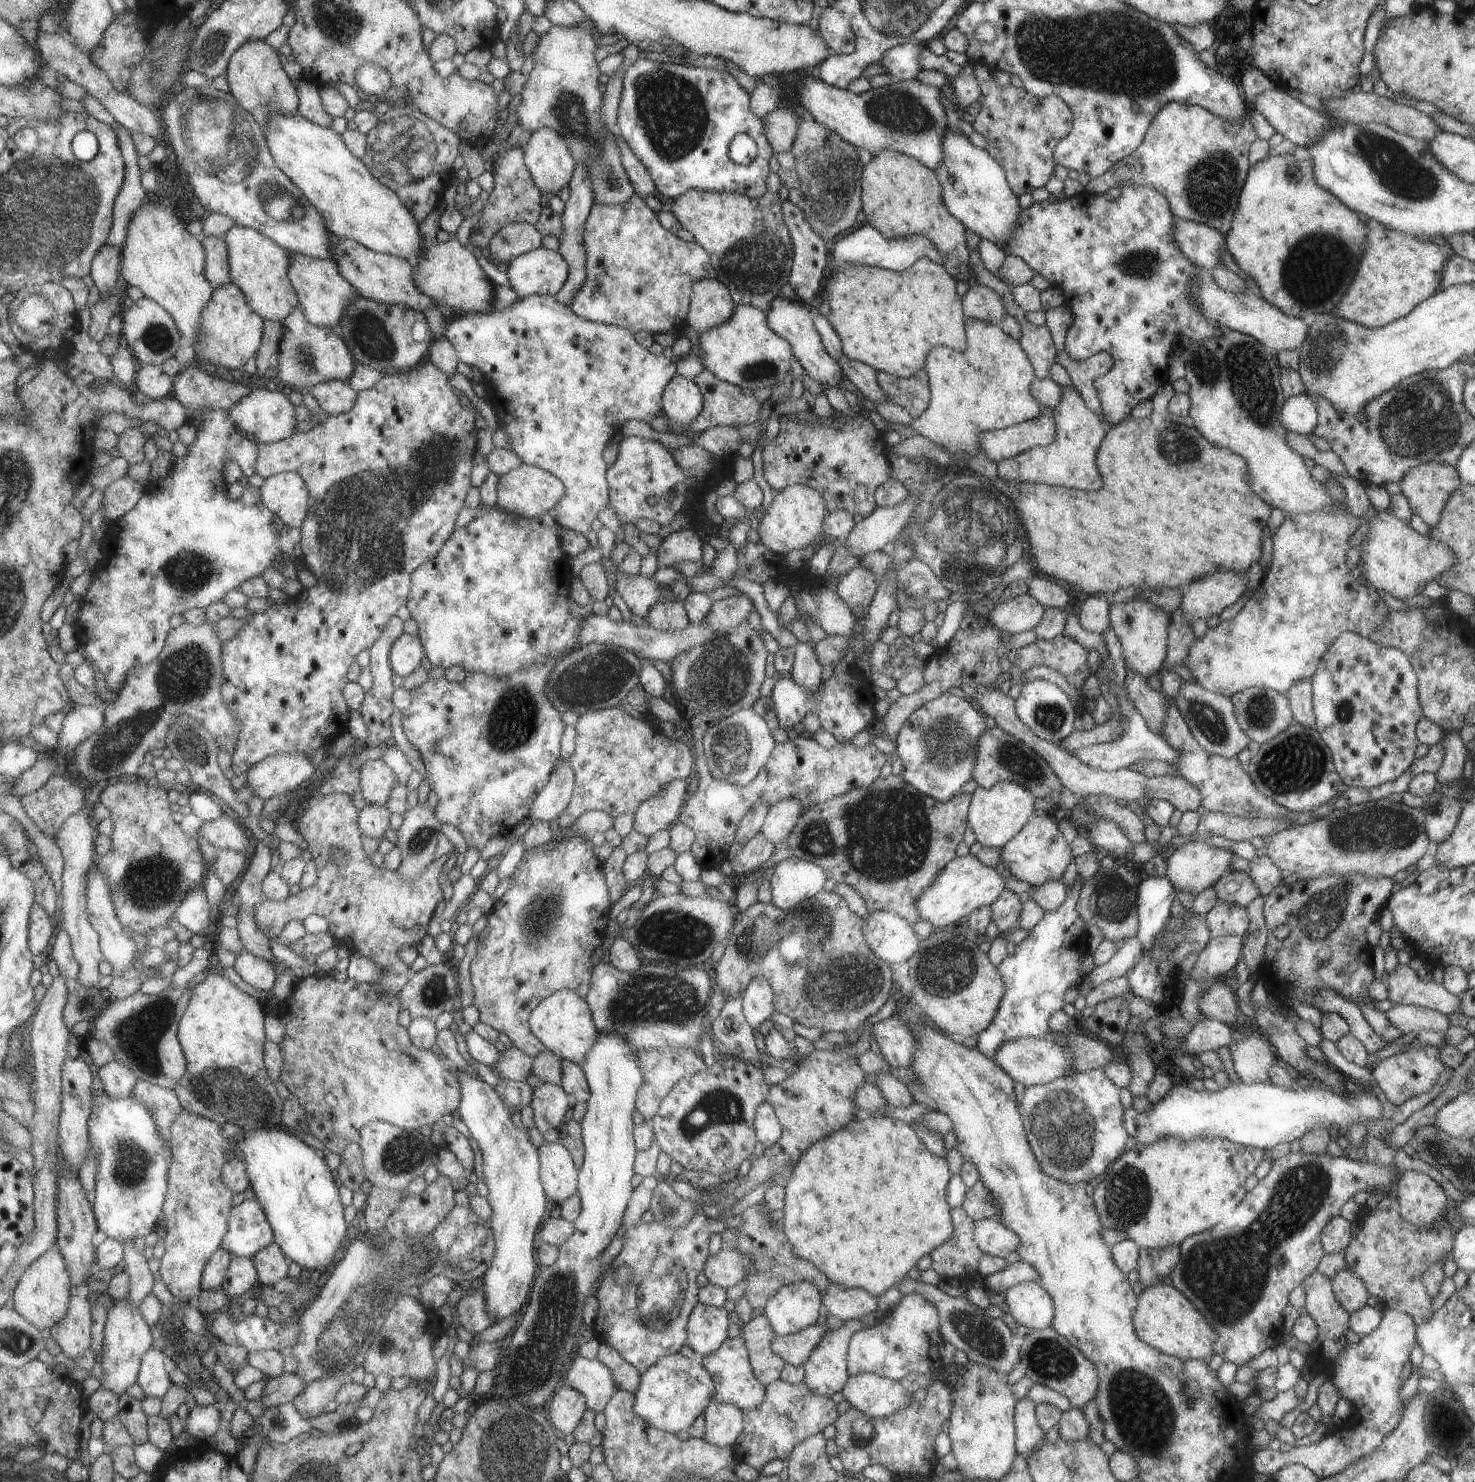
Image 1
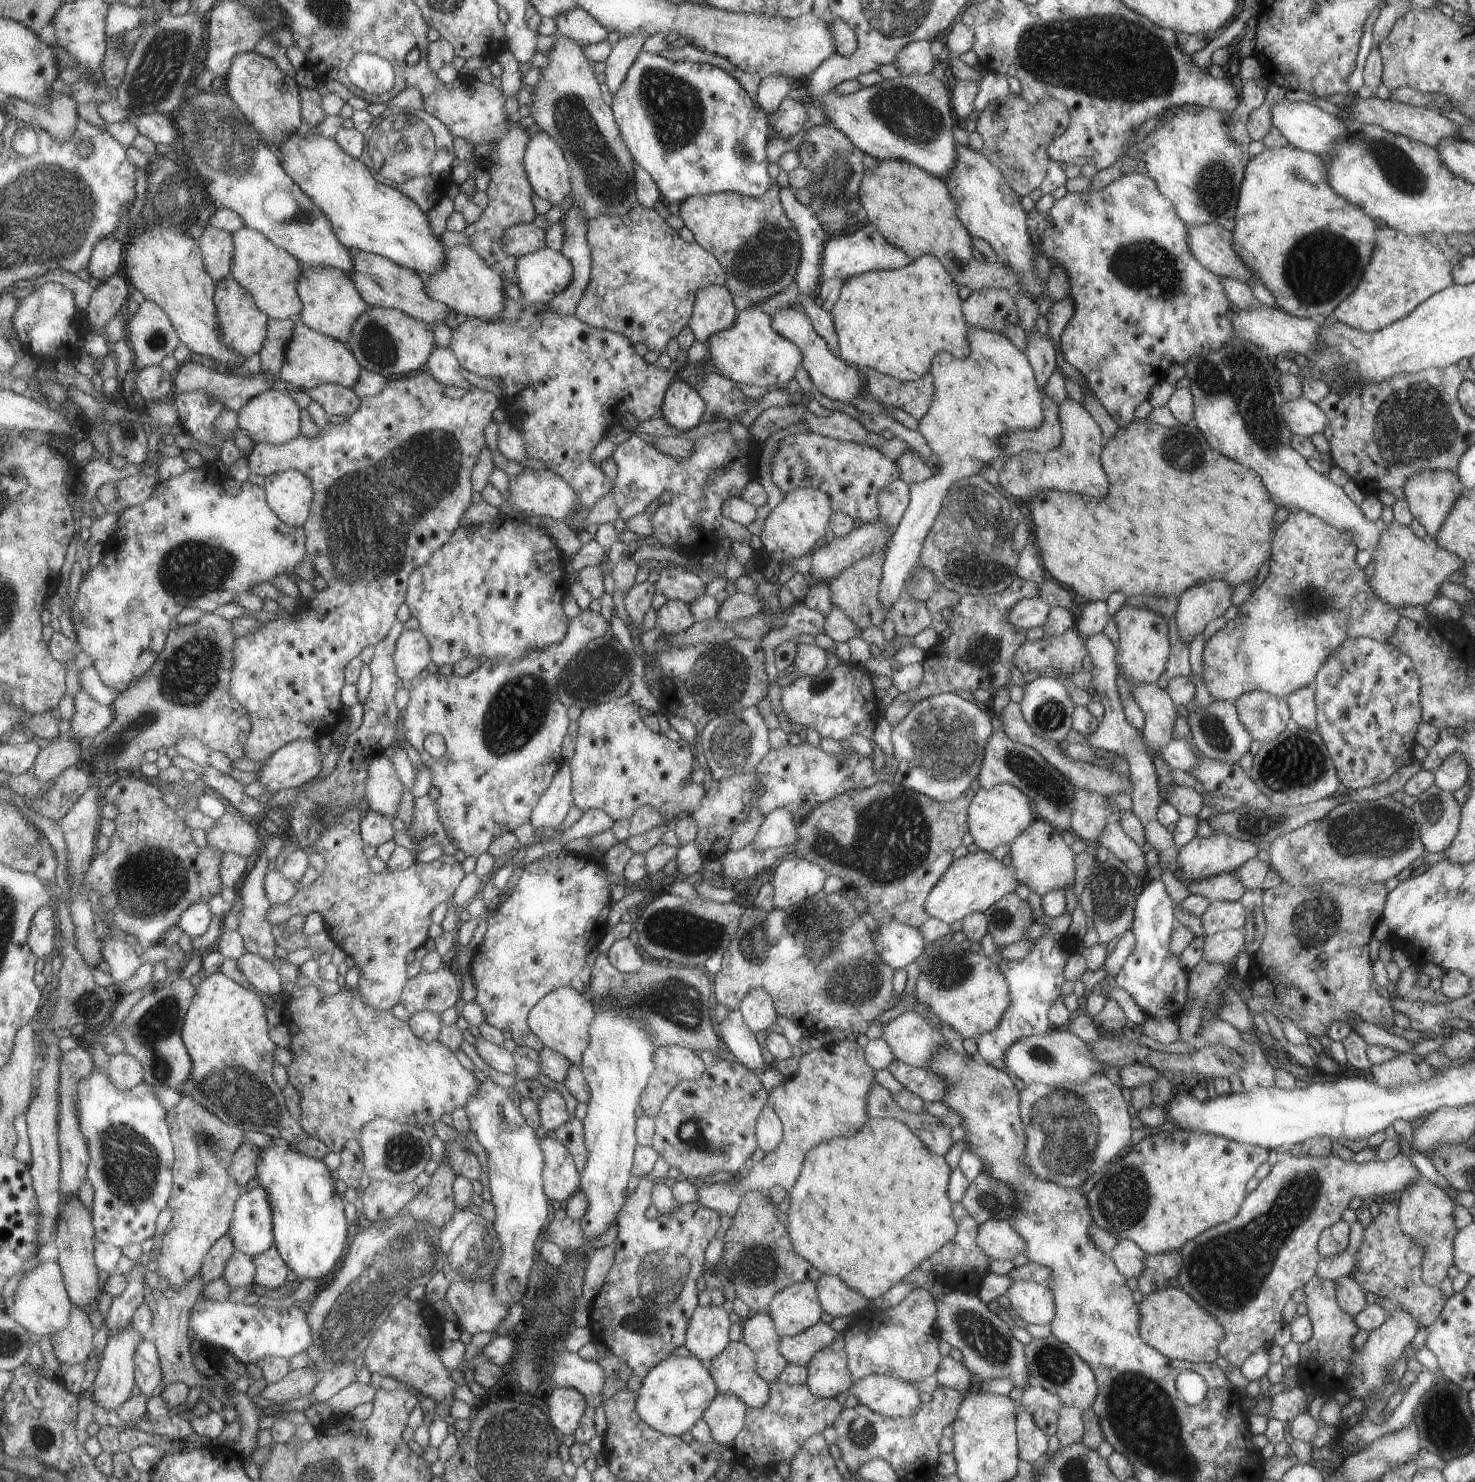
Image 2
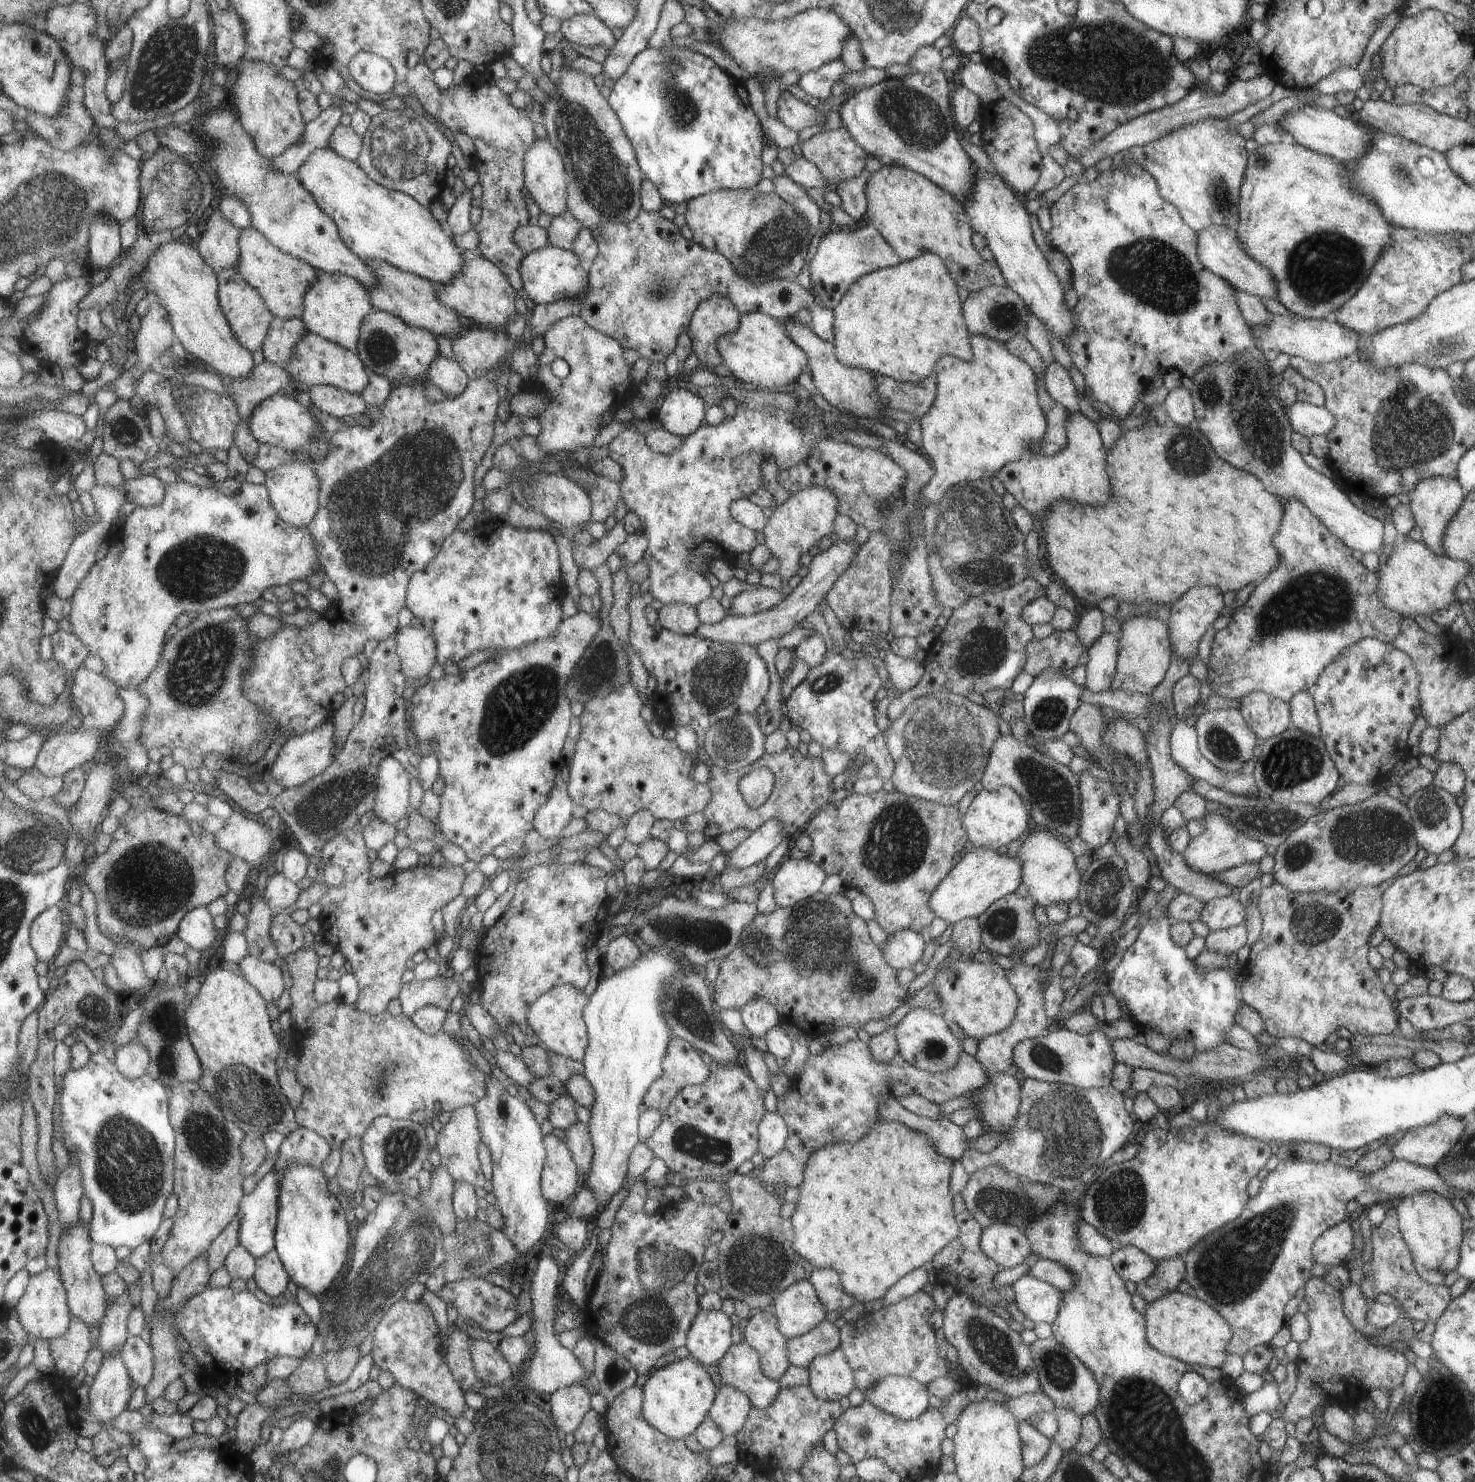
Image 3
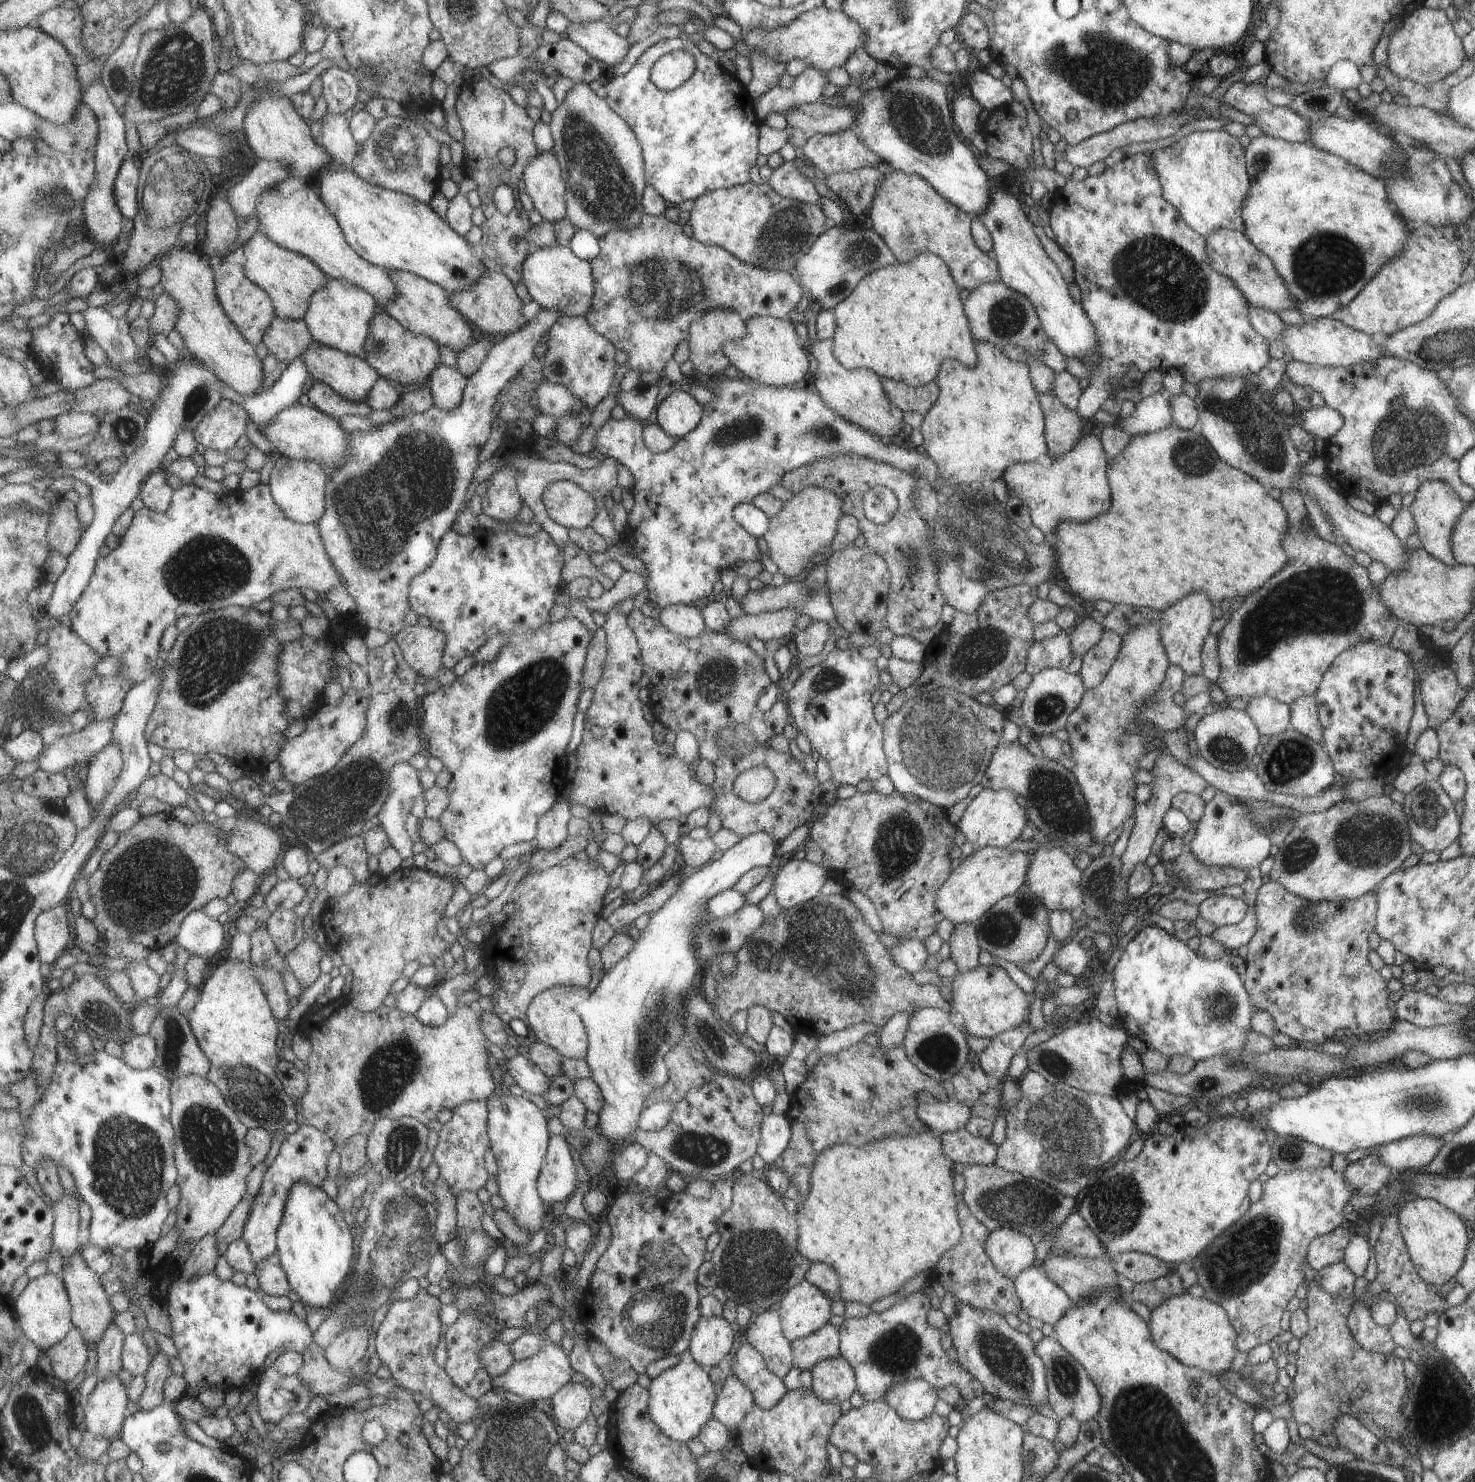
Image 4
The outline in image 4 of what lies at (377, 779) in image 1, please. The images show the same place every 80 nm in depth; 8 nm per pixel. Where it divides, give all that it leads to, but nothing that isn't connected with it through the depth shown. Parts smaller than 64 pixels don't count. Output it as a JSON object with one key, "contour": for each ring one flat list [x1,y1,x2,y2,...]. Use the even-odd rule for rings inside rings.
{"contour":[[399,761,392,766,390,784,392,792,380,810,380,822,401,856,409,858,413,854,413,840,405,822,411,814,415,798,424,797,426,789,419,780,419,769,415,770,407,761]]}

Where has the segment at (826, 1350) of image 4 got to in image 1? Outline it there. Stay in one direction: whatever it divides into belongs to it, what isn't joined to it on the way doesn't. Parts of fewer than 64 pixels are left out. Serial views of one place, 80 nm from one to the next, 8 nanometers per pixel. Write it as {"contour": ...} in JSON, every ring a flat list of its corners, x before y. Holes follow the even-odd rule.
{"contour":[[809,1325,785,1336,775,1336,771,1348,785,1363,799,1366,808,1358,816,1344,825,1336,826,1326]]}

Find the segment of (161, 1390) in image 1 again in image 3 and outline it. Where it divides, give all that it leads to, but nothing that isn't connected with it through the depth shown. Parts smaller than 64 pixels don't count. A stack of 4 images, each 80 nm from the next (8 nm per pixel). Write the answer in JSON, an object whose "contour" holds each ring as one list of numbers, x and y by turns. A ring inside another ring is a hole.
{"contour":[[142,1335,130,1336,124,1344,122,1353,132,1380,147,1388,154,1377,155,1359,151,1341]]}

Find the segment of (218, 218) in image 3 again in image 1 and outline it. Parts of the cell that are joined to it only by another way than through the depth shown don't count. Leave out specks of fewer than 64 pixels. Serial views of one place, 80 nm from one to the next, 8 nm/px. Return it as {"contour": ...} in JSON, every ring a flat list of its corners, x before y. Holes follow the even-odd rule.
{"contour":[[225,236,223,237,203,237,204,247,206,248,207,267,205,274,217,290,220,286,232,282,230,273,230,252]]}

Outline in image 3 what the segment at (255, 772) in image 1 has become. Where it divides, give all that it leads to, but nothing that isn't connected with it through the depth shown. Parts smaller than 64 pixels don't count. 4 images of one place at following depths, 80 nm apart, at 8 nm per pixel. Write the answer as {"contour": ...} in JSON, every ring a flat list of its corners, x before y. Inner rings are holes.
{"contour":[[332,717,315,730,289,738,280,748,268,772,275,782,283,786,283,789,301,786,317,775,323,774,332,765,333,748,335,748,335,740,333,740,335,726]]}

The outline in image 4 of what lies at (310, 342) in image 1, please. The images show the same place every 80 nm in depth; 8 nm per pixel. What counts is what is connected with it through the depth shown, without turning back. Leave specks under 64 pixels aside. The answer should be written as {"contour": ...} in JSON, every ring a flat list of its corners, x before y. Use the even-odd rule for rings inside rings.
{"contour":[[311,344,305,349,304,360,309,369,311,381,318,380,331,386,351,402,365,401,380,377,378,370,375,370,365,358,350,355,329,345]]}

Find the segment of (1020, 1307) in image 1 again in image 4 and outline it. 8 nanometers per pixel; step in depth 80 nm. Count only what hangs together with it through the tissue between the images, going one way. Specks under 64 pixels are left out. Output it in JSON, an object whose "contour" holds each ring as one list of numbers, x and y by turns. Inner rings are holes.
{"contour":[[1041,1266,1019,1272,1012,1281,1021,1309,1043,1323,1054,1325,1073,1304,1068,1293,1049,1279]]}

